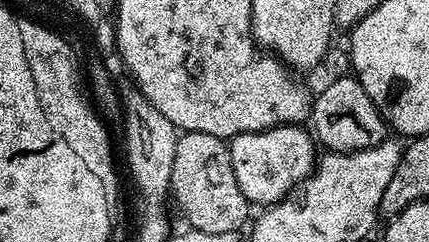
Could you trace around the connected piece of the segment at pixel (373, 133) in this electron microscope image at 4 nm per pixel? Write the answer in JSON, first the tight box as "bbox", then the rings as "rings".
{"bbox":[311,77,386,151],"rings":[[[356,77],[335,79],[326,84],[321,92],[316,92],[311,112],[311,131],[322,148],[329,151],[362,151],[386,139],[385,119]]]}

